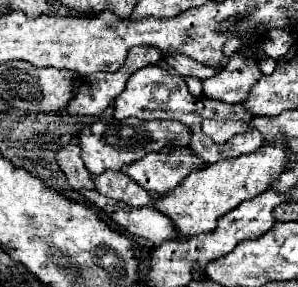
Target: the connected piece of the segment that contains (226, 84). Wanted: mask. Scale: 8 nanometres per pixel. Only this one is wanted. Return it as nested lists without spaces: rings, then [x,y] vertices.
[[[233,52],[229,56],[229,64],[225,72],[203,80],[205,96],[229,104],[245,102],[249,90],[261,76],[263,74],[259,70],[259,60],[243,58],[239,52]]]

